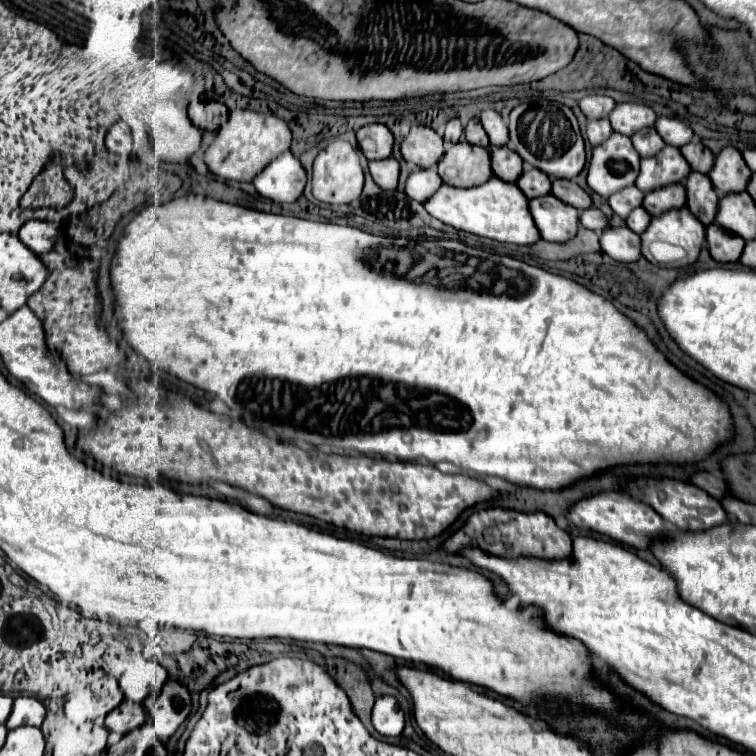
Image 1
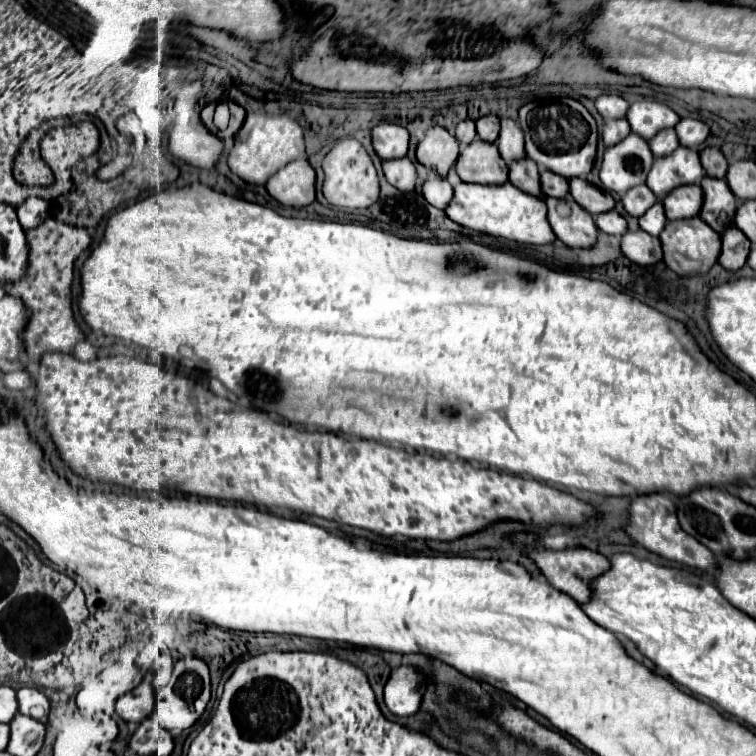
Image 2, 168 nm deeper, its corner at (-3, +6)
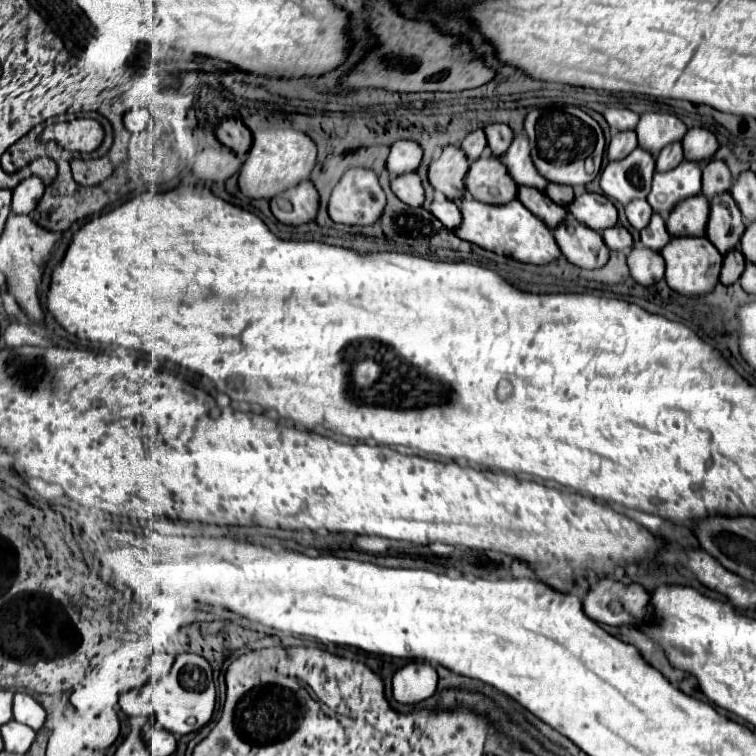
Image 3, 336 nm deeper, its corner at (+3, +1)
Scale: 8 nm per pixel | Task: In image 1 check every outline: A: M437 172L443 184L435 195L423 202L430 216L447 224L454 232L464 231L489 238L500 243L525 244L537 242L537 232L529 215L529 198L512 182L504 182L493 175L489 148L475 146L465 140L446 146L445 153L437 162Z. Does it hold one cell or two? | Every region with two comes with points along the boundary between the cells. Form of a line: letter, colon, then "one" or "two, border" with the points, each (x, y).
A: two, border (492, 174), (487, 180), (472, 186), (455, 186), (443, 183)

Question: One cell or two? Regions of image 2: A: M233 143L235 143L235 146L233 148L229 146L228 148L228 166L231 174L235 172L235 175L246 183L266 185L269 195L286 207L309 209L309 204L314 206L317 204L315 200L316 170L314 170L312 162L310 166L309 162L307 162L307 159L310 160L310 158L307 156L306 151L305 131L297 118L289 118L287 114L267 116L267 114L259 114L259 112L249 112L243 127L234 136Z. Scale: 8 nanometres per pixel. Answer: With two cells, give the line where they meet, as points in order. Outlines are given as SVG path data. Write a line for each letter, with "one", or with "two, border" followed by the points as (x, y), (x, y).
A: two, border (306, 156), (301, 156), (287, 163), (266, 184)

